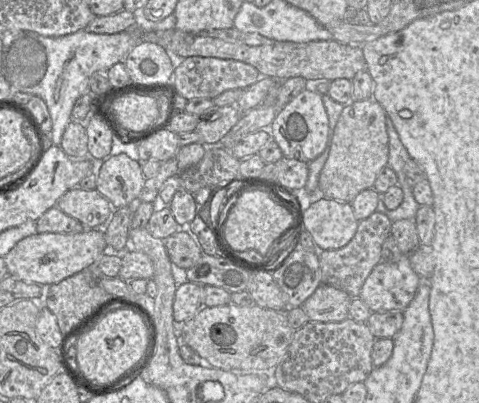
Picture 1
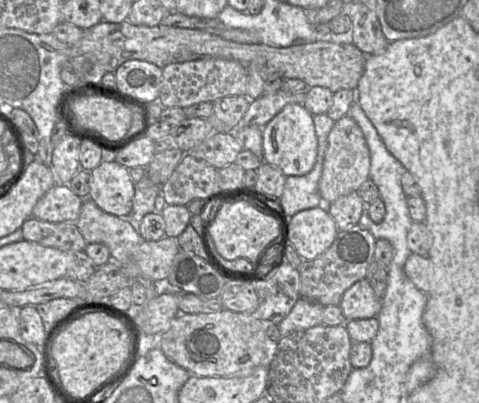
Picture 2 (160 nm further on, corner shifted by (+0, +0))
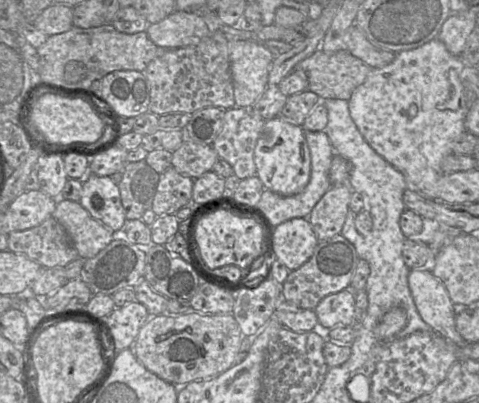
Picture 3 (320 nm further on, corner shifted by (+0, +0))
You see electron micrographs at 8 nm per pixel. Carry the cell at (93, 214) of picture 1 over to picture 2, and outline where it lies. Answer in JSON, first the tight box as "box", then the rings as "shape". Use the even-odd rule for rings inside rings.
{"box":[32,185,83,222],"shape":[[[54,185],[36,203],[32,217],[46,222],[76,222],[83,199],[68,185]]]}

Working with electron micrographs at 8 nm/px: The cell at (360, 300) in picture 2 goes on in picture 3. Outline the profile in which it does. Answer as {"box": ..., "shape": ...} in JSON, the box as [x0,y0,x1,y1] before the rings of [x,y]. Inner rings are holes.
{"box":[314,289,355,329],"shape":[[[344,289],[324,297],[314,308],[321,329],[345,327],[355,323],[355,295]]]}

